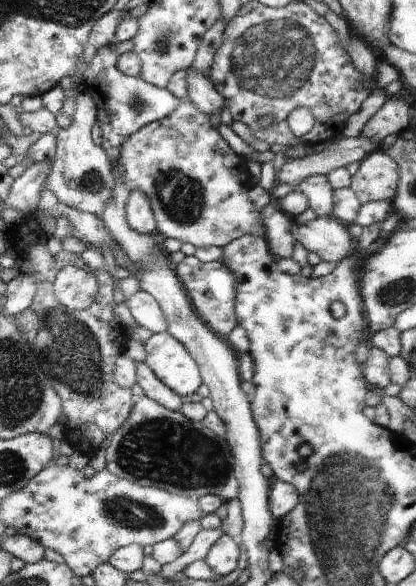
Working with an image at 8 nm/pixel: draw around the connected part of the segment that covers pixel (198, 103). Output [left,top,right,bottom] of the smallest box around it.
[185,67,224,116]

